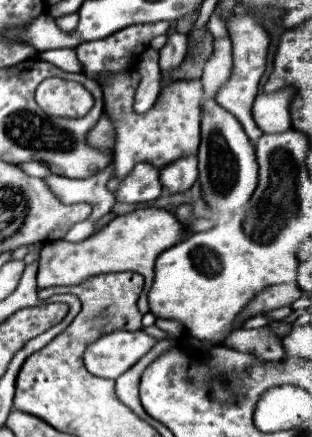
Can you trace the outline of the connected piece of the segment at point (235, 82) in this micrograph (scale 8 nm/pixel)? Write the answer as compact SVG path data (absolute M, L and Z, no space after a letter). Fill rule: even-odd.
M232 16L232 20L228 22L228 32L230 32L230 40L232 40L232 46L234 46L234 70L232 70L232 76L230 80L226 82L224 88L220 88L220 92L216 94L216 102L226 108L228 112L232 112L238 122L244 126L248 138L252 140L252 144L256 144L256 140L264 134L254 118L252 118L252 102L258 94L258 82L264 74L264 64L266 64L266 52L268 52L268 34L266 30L256 22L254 16Z

